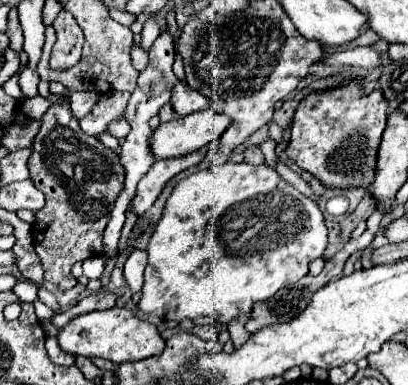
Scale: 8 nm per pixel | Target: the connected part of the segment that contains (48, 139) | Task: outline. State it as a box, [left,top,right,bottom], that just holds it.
[27,95,125,289]

